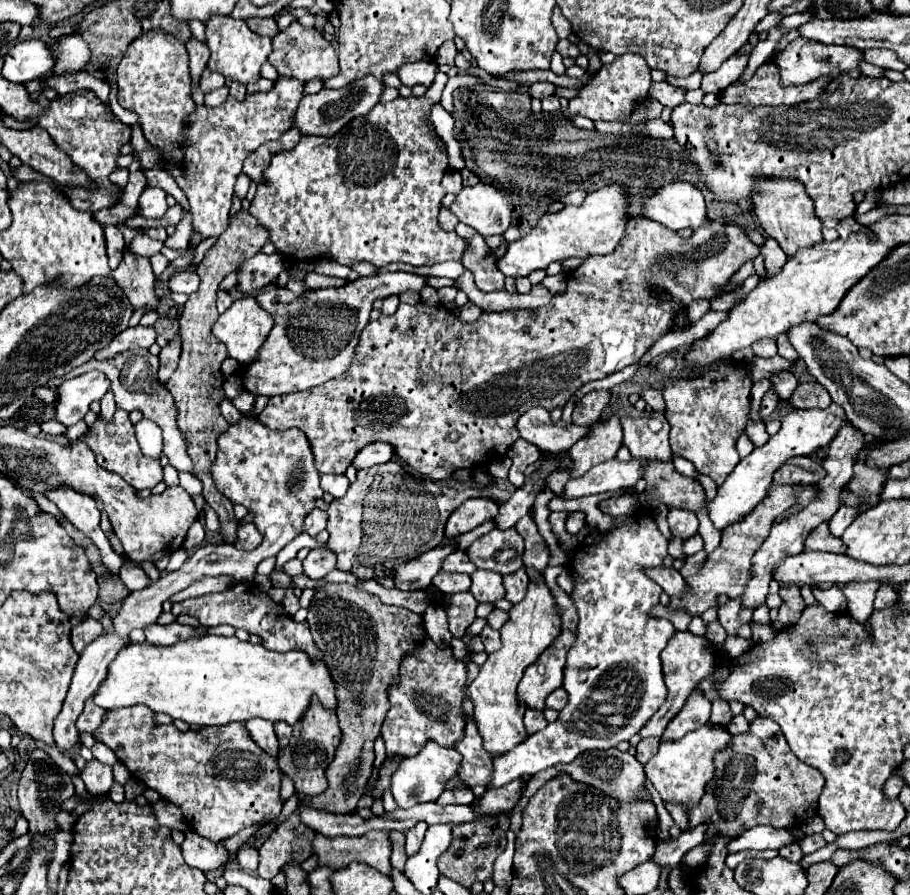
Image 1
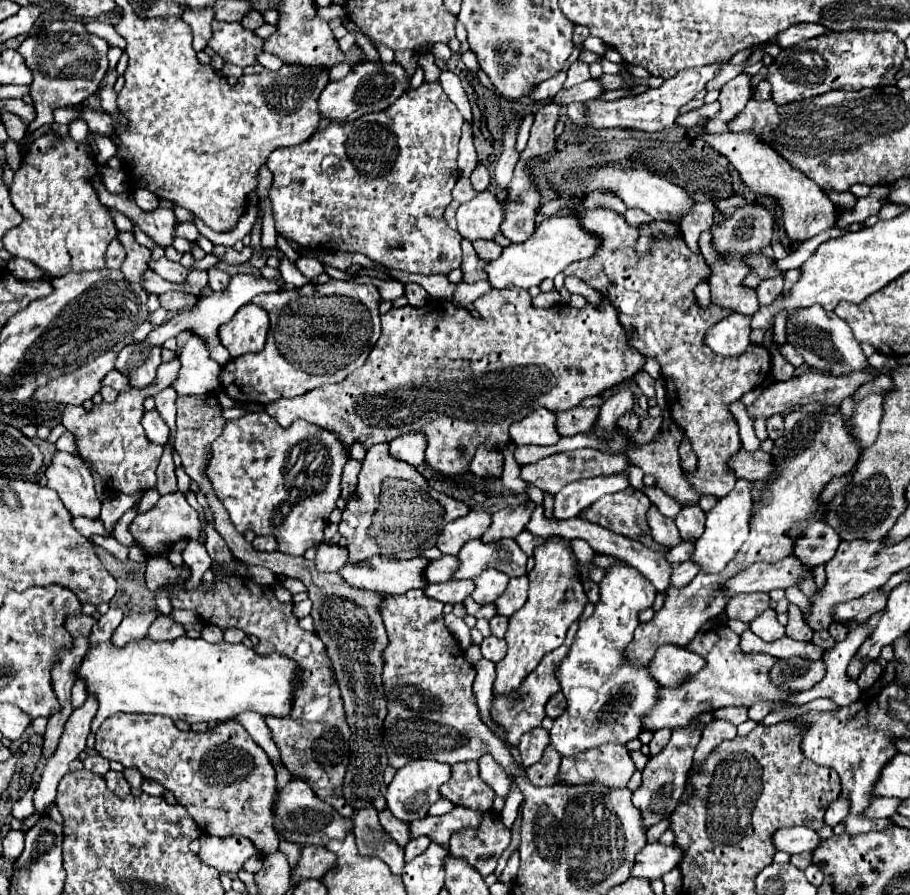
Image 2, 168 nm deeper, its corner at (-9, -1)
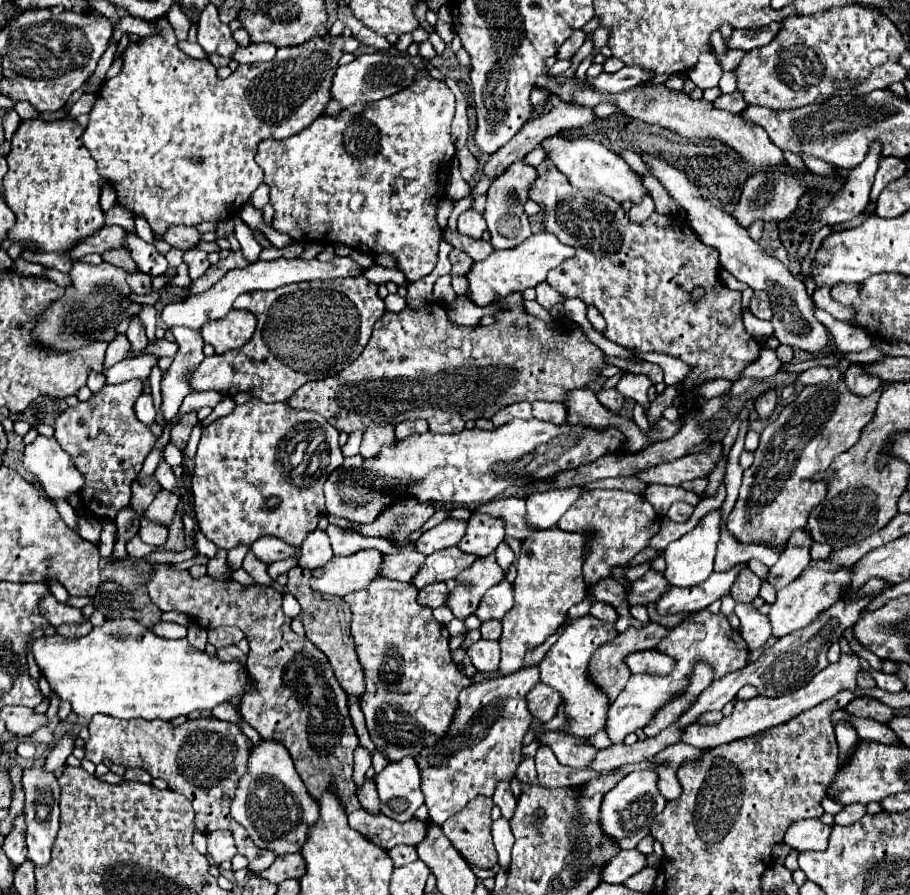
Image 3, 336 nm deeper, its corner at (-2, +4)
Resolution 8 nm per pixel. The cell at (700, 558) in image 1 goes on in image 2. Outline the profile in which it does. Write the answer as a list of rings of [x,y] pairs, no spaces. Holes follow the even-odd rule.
[[[682,562],[682,564],[674,566],[670,586],[674,586],[674,588],[684,588],[686,584],[690,584],[690,580],[692,580],[696,574],[698,574],[698,566],[694,566],[694,562]]]

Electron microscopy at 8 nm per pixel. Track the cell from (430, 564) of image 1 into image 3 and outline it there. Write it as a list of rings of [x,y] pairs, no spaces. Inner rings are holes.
[[[363,549],[345,557],[335,555],[327,565],[313,571],[311,587],[319,593],[345,597],[379,579],[381,569],[383,553],[377,549]]]

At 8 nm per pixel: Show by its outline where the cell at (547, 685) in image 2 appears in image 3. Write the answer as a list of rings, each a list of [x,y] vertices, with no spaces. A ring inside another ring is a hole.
[[[523,667],[519,673],[489,679],[483,683],[475,683],[463,693],[459,693],[459,713],[455,715],[455,725],[451,725],[451,733],[437,745],[431,745],[431,749],[423,749],[423,753],[417,757],[421,773],[423,773],[423,785],[421,791],[425,795],[425,805],[429,807],[429,819],[437,825],[443,825],[451,815],[459,813],[469,801],[473,801],[479,795],[491,797],[495,791],[495,781],[509,781],[515,775],[515,769],[519,765],[521,749],[523,749],[523,737],[531,727],[531,713],[527,709],[527,693],[539,683],[539,667]]]

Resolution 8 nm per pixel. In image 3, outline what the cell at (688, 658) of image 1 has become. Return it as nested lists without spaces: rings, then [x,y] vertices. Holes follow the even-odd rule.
[[[637,651],[627,657],[627,665],[633,673],[651,673],[651,675],[669,675],[675,669],[675,659],[659,651]]]

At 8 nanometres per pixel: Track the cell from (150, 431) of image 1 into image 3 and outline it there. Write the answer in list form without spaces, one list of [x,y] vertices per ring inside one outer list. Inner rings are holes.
[[[143,393],[143,395],[137,399],[137,403],[135,403],[135,413],[137,413],[137,419],[139,419],[143,425],[151,427],[151,425],[155,423],[155,407],[153,407],[151,395],[145,395],[145,393]]]

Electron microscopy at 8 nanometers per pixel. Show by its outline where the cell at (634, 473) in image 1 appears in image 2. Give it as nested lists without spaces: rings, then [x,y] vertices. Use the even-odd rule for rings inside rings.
[[[612,474],[586,478],[586,482],[570,482],[554,496],[554,518],[576,518],[584,508],[592,506],[598,498],[614,492],[622,492],[630,486],[628,476]]]

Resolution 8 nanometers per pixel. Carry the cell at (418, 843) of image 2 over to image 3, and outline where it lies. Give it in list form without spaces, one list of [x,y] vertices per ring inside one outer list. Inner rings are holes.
[[[395,845],[391,851],[389,851],[389,857],[393,859],[395,867],[399,865],[407,865],[411,861],[417,859],[417,849],[413,845]]]

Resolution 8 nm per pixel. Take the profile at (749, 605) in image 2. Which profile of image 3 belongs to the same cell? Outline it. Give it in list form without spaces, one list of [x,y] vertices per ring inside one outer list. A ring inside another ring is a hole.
[[[745,569],[739,575],[739,581],[735,581],[735,589],[731,589],[731,597],[735,603],[753,603],[753,599],[759,595],[759,587],[761,587],[761,579],[749,569]]]

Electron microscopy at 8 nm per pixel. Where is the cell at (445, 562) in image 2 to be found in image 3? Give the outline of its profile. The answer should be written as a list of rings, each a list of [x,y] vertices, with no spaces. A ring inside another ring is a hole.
[[[417,551],[387,555],[387,561],[383,561],[383,577],[391,577],[395,581],[413,581],[425,557],[427,555]]]

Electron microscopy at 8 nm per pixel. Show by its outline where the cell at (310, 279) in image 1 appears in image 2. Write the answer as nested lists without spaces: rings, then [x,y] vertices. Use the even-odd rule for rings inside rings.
[[[280,256],[280,274],[282,274],[282,278],[284,278],[284,282],[290,286],[304,286],[304,284],[308,284],[310,280],[296,268],[296,264],[294,262],[290,262],[288,260],[288,256]]]

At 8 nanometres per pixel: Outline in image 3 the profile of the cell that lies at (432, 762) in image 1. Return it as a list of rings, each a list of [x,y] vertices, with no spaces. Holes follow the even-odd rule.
[[[415,757],[389,763],[375,777],[375,785],[381,799],[381,813],[395,821],[409,821],[423,805],[421,771]]]

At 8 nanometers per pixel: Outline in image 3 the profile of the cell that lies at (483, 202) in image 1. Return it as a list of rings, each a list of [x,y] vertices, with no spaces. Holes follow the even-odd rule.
[[[467,209],[459,215],[459,221],[457,221],[457,229],[461,235],[467,235],[467,237],[473,237],[473,239],[479,239],[483,235],[483,231],[487,229],[487,223],[483,219],[483,213],[475,211],[475,209]]]

